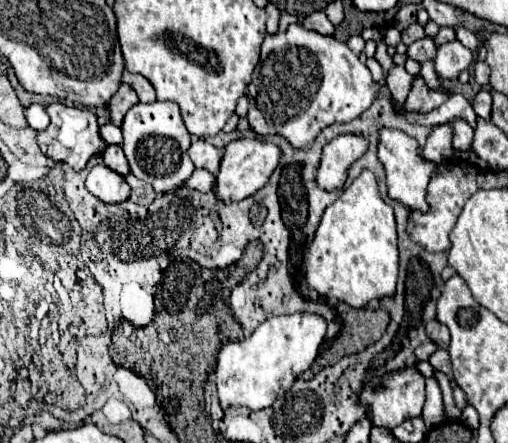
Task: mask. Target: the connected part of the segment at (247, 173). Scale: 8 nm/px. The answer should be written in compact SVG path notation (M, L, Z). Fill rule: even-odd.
M248 137L232 141L226 147L224 157L222 157L220 173L216 179L216 197L228 203L228 201L240 201L254 195L258 189L262 189L268 183L280 157L282 157L282 149L270 141L248 139Z

